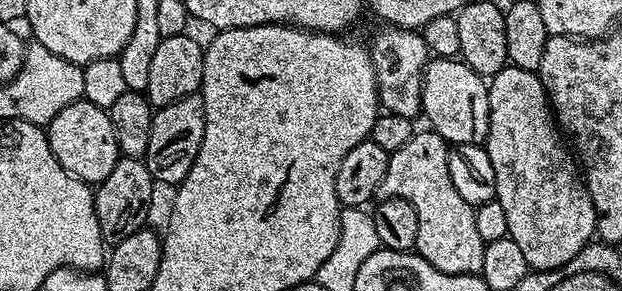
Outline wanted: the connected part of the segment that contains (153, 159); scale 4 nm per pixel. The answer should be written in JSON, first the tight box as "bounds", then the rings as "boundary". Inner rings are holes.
{"bounds":[143,94,205,186],"boundary":[[[199,94],[179,98],[179,102],[171,102],[154,111],[150,138],[143,159],[147,170],[158,185],[176,186],[183,178],[187,178],[187,170],[191,170],[199,154],[199,146],[203,146],[204,129],[205,103]]]}

